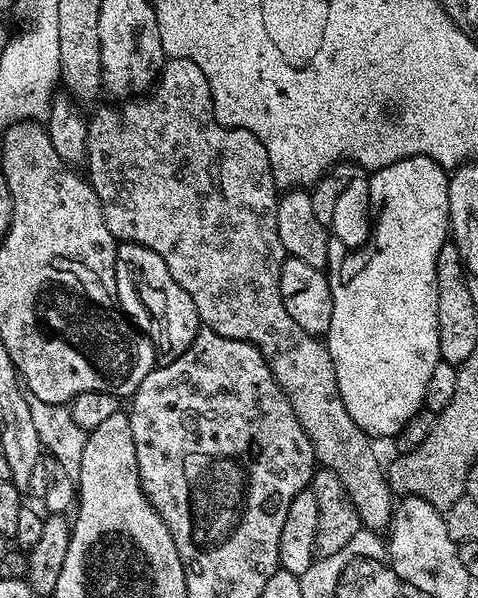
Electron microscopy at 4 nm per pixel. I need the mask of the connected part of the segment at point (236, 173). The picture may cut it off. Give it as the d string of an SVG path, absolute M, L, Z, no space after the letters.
M169 58L163 64L162 72L159 73L157 81L149 92L141 99L130 99L123 105L126 105L123 109L113 109L112 106L106 105L103 109L96 110L94 114L91 112L86 122L88 147L84 169L88 174L90 186L96 191L96 199L100 199L100 207L104 215L104 223L108 223L108 231L114 236L115 242L135 241L137 245L156 251L156 255L160 255L160 259L168 263L168 271L172 271L172 279L176 279L176 283L180 283L180 287L188 291L192 303L196 303L199 322L205 328L216 331L228 339L247 341L248 344L257 347L260 355L264 355L276 383L284 391L288 403L292 403L292 411L296 411L296 419L300 419L300 427L304 427L304 435L308 435L312 443L315 462L323 469L336 471L340 483L344 483L344 491L348 491L348 499L352 499L352 503L356 506L356 515L360 515L362 524L367 530L389 530L396 497L391 493L390 485L386 481L383 462L378 462L378 457L374 454L375 442L359 427L356 419L348 415L348 407L344 407L344 399L340 399L340 387L336 383L336 367L332 367L332 355L326 349L325 340L308 335L304 327L296 324L296 319L288 315L288 307L284 307L284 299L280 295L280 267L285 263L288 254L286 248L280 243L280 231L276 231L276 211L280 190L274 182L272 167L268 163L268 151L264 151L264 143L260 143L260 139L256 139L256 135L252 135L248 130L228 129L214 118L214 98L210 95L208 79L204 79L204 71L200 71L200 67L192 63L192 59Z

